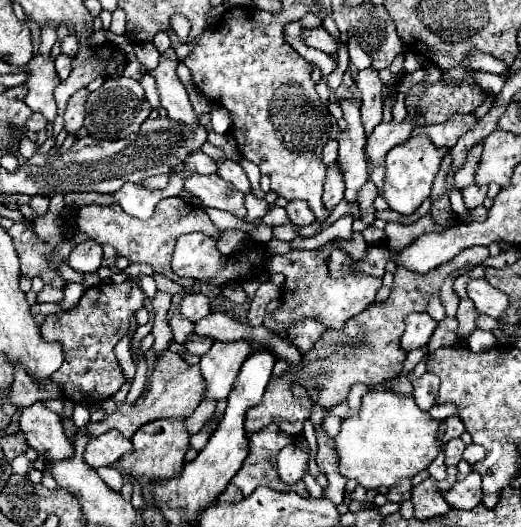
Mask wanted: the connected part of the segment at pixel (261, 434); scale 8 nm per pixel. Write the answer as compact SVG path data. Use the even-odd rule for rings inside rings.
M268 425L266 429L254 433L250 437L250 453L242 465L242 469L234 475L234 479L230 483L234 483L236 487L242 489L244 495L250 495L256 487L264 485L282 493L298 493L300 497L310 497L308 489L304 487L304 483L300 481L298 485L286 485L280 481L278 473L276 473L276 457L280 453L280 449L284 445L288 445L292 441L292 437L288 437L286 433L282 433L276 425Z

